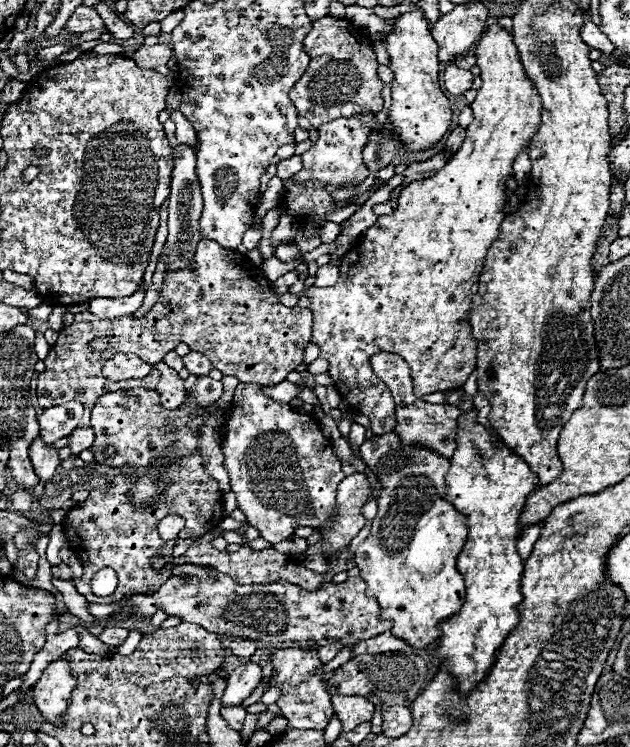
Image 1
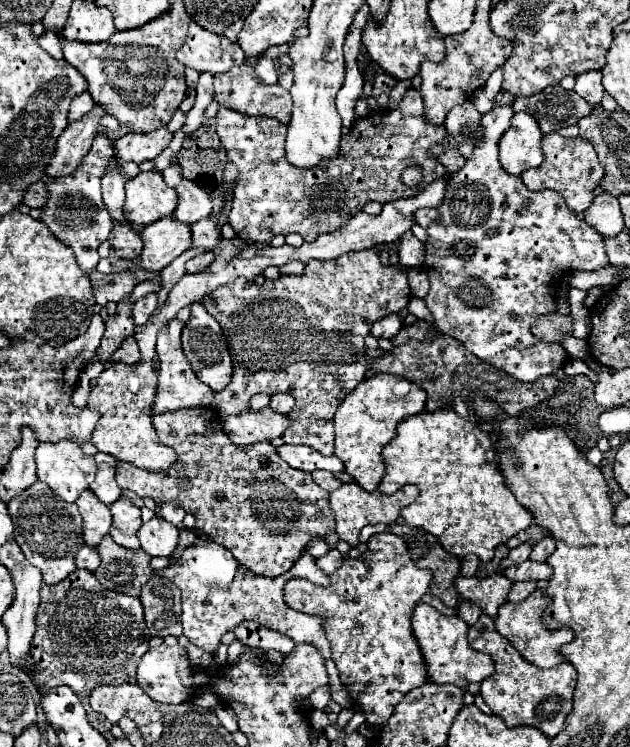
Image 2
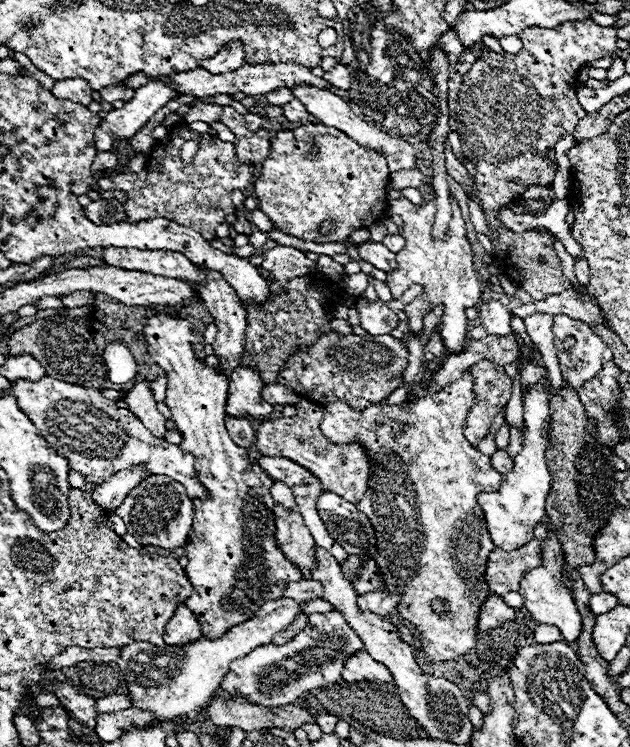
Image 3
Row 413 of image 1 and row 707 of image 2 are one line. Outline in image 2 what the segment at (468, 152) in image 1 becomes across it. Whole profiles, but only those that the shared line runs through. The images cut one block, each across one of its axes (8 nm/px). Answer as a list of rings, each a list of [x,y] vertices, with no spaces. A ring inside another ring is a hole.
[[[382,532],[374,534],[368,540],[368,548],[360,558],[344,558],[342,566],[330,576],[330,582],[332,584],[328,588],[320,588],[308,580],[290,580],[284,590],[286,604],[290,604],[298,612],[316,614],[324,620],[324,628],[332,644],[332,660],[338,666],[340,680],[348,690],[352,704],[362,710],[362,714],[366,716],[366,724],[380,728],[388,722],[390,714],[406,692],[428,682],[426,662],[422,660],[422,650],[414,640],[410,622],[414,606],[430,588],[432,572],[418,568],[410,560],[408,548],[400,536],[392,532]]]

